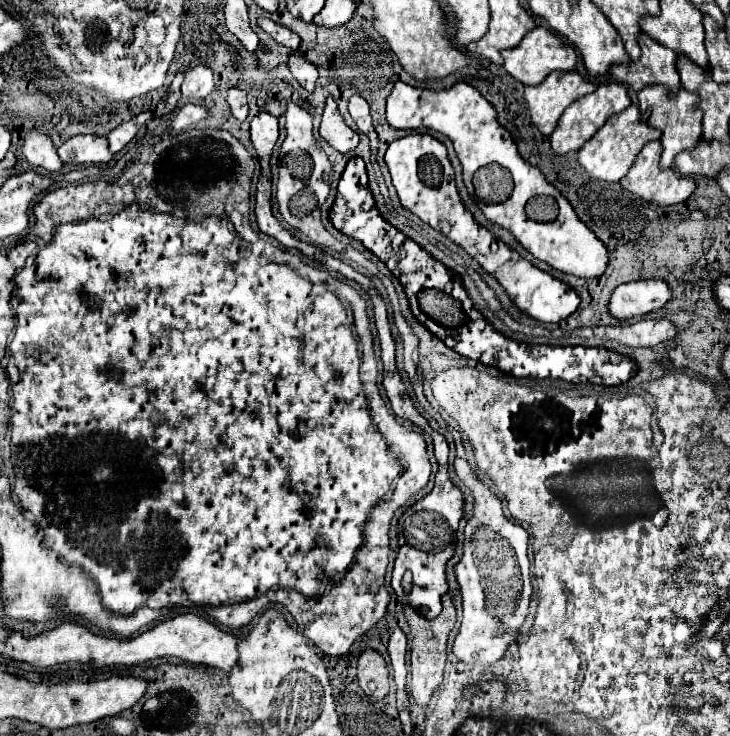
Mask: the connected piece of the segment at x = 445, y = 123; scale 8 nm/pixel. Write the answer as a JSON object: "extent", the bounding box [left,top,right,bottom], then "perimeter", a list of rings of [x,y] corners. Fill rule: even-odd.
{"extent":[386,81,516,203],"perimeter":[[[398,81],[386,103],[386,119],[396,129],[434,129],[452,139],[456,155],[464,171],[480,171],[488,167],[488,179],[480,179],[474,185],[474,195],[484,203],[502,203],[506,195],[512,195],[512,173],[504,171],[500,161],[508,159],[508,147],[516,147],[512,135],[498,123],[496,109],[468,83],[456,83],[452,89],[430,91],[418,89],[404,81]]]}

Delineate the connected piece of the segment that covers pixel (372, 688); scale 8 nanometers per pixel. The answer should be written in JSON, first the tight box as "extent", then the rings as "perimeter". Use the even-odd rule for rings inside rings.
{"extent":[358,649,388,699],"perimeter":[[[366,649],[358,657],[358,683],[370,699],[384,699],[388,695],[388,667],[378,651]]]}

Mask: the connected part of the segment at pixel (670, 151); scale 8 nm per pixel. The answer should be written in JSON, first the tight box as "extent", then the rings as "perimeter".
{"extent":[638,87,702,167],"perimeter":[[[644,87],[644,91],[638,91],[638,105],[640,109],[650,109],[652,115],[648,119],[648,125],[658,127],[662,131],[662,145],[664,145],[664,153],[662,153],[662,167],[672,167],[674,157],[680,151],[690,151],[702,131],[700,131],[700,107],[696,107],[698,99],[696,95],[692,95],[692,91],[684,91],[684,87],[680,87],[680,91],[676,95],[672,95],[672,99],[668,99],[668,91],[664,91],[664,87]]]}

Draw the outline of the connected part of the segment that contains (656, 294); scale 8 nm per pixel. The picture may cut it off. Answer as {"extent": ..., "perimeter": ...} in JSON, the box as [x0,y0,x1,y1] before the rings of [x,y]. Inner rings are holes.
{"extent":[610,279,672,319],"perimeter":[[[664,279],[632,281],[616,287],[610,299],[610,313],[618,319],[642,317],[662,309],[670,299],[672,291]]]}

